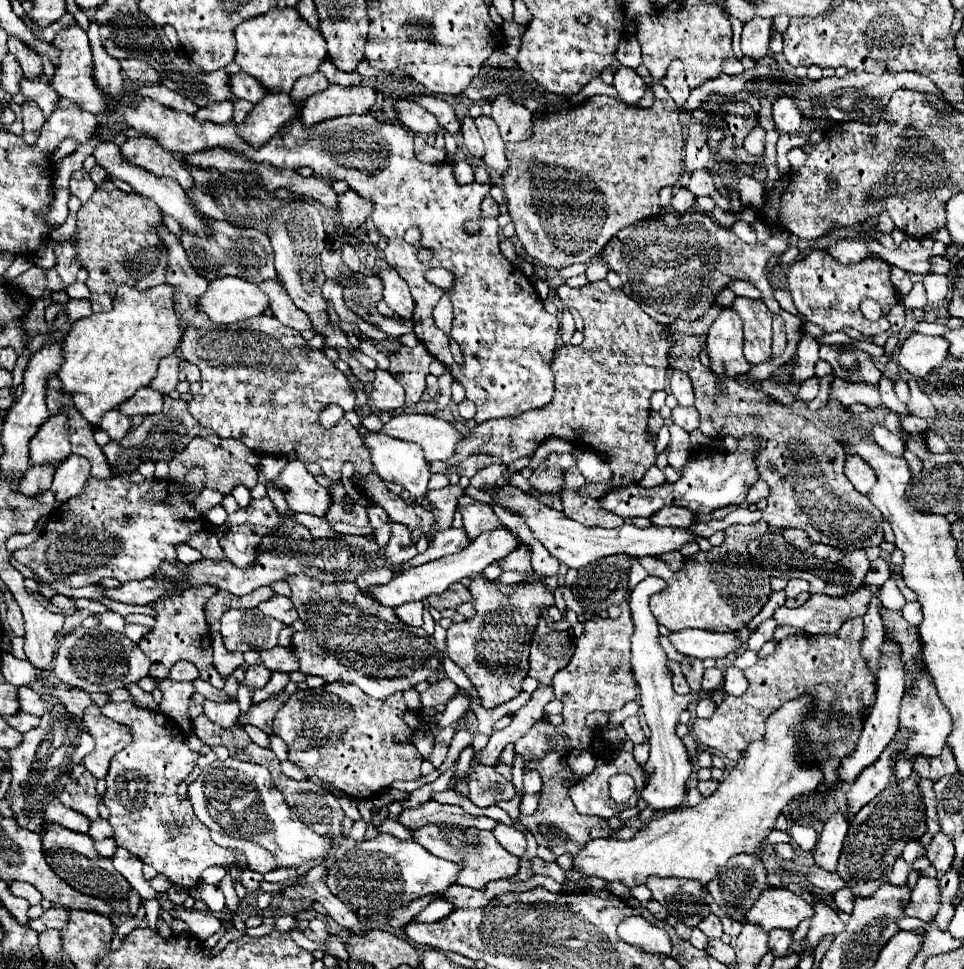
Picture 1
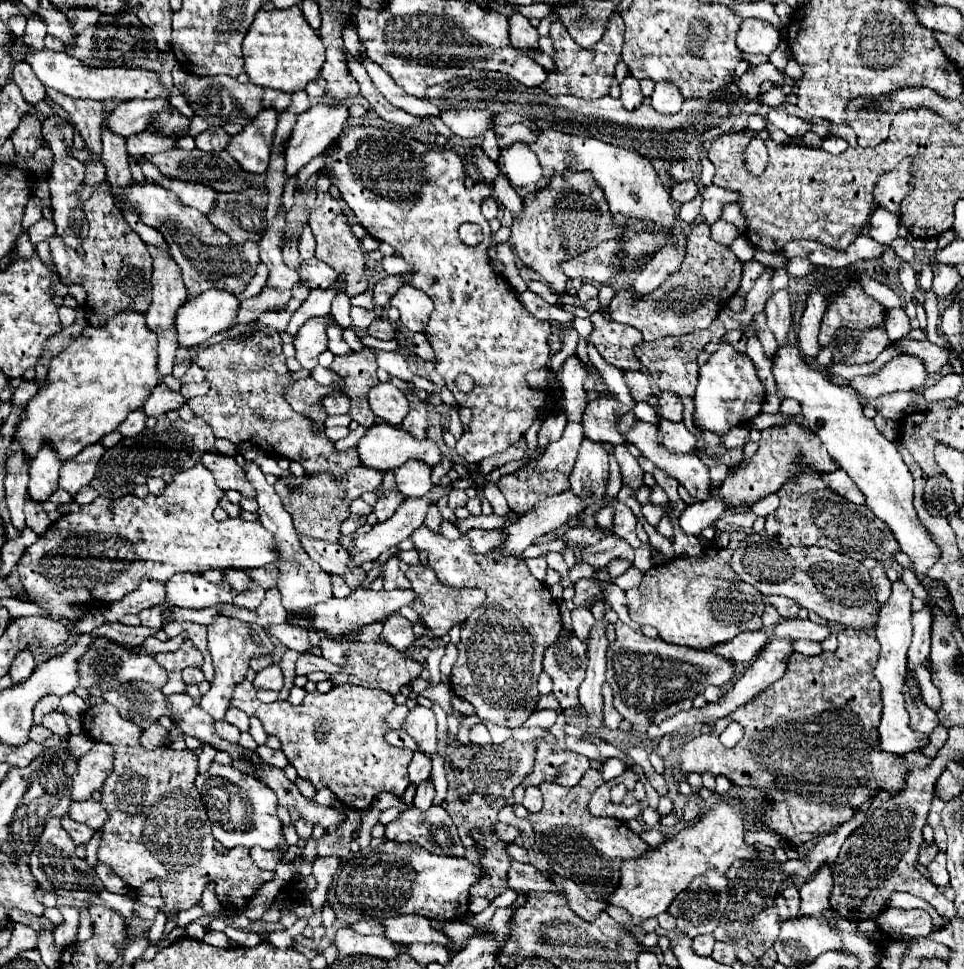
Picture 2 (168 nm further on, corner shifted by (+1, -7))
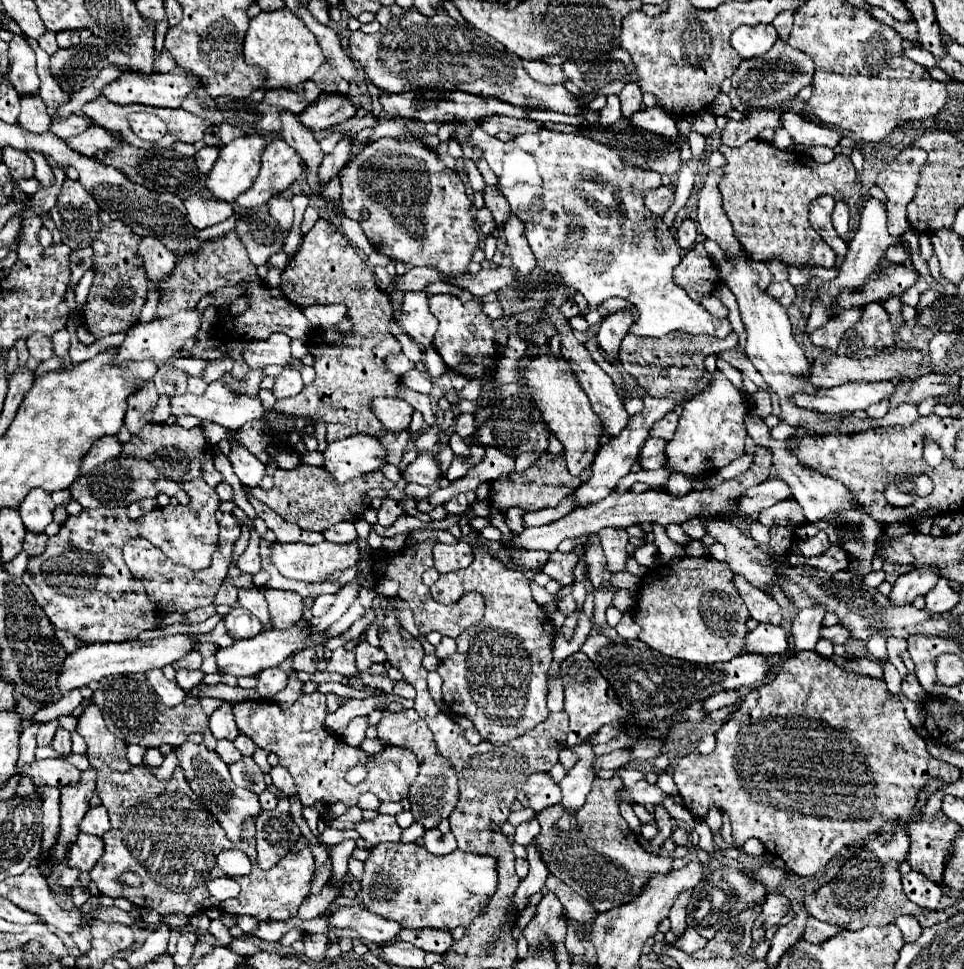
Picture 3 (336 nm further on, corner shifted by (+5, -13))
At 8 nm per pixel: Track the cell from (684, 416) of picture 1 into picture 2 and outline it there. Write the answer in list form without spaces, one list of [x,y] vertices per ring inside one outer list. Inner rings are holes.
[[[662,419],[660,429],[664,431],[664,447],[670,453],[690,453],[696,447],[696,437],[684,427],[682,421],[674,423],[674,421]]]

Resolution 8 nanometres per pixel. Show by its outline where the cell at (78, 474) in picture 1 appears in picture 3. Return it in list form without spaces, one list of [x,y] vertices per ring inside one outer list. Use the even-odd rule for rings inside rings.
[[[106,435],[100,441],[96,441],[96,445],[92,445],[88,457],[84,457],[82,465],[80,465],[80,473],[88,473],[88,469],[94,469],[96,465],[114,459],[122,453],[122,443],[118,441],[116,435]]]

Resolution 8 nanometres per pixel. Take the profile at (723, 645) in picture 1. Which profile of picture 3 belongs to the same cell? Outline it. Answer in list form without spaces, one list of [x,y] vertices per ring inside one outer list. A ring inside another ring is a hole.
[[[760,623],[746,637],[746,651],[760,655],[786,655],[790,651],[788,631],[784,627]]]

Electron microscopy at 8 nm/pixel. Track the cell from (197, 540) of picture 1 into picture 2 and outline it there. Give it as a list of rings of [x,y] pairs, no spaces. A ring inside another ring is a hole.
[[[224,569],[222,571],[222,581],[226,581],[230,587],[234,587],[236,591],[244,591],[250,585],[248,573],[242,569]]]

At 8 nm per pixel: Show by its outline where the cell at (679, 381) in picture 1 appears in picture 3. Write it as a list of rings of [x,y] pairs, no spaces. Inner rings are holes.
[[[672,411],[672,413],[668,413],[668,417],[662,417],[662,421],[658,421],[650,429],[650,437],[658,437],[658,439],[670,441],[672,435],[676,433],[676,425],[678,425],[678,413]]]

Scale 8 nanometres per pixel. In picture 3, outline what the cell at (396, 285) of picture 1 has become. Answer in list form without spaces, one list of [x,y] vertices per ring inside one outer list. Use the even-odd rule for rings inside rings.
[[[414,291],[404,295],[402,311],[400,311],[400,323],[404,331],[422,347],[432,345],[438,319],[430,313],[428,307],[428,295],[424,291]]]

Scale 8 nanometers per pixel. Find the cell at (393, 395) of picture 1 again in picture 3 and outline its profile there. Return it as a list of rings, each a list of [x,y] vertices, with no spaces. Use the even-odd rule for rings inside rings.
[[[378,397],[372,401],[374,415],[382,421],[386,431],[406,431],[414,413],[414,407],[396,397]]]

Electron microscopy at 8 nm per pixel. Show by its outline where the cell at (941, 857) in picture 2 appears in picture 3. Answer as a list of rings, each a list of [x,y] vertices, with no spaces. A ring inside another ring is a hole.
[[[916,871],[902,875],[902,889],[904,889],[906,897],[922,909],[936,909],[942,899],[940,885],[928,881],[924,875],[920,875]]]

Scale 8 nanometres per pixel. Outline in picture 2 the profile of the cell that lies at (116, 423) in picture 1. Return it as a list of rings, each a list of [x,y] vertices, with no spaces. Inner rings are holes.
[[[132,411],[132,415],[128,415],[128,419],[124,423],[120,423],[118,433],[122,437],[136,437],[138,433],[142,433],[146,429],[146,415],[142,411]]]

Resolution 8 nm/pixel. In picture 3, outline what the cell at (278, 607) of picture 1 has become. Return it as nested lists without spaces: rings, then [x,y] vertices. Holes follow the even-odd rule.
[[[302,649],[294,655],[292,659],[294,669],[296,671],[304,671],[304,673],[314,673],[318,669],[318,655],[314,649]]]

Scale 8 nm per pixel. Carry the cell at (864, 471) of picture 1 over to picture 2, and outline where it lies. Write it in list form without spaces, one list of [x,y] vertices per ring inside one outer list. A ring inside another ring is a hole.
[[[836,469],[836,471],[832,471],[832,473],[826,473],[824,475],[824,481],[826,481],[826,485],[832,489],[832,491],[836,491],[838,495],[842,495],[842,497],[846,497],[848,501],[852,501],[852,503],[864,503],[864,495],[860,495],[860,489],[856,487],[856,483],[852,483],[852,479],[848,477],[848,475],[844,475],[844,471],[840,471],[840,469]]]

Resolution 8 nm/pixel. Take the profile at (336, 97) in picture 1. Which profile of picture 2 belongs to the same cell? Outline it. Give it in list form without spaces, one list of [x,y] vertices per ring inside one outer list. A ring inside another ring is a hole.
[[[318,103],[314,107],[310,107],[308,111],[300,113],[298,121],[294,125],[294,131],[286,143],[286,175],[296,175],[302,165],[306,165],[310,159],[320,155],[328,147],[328,143],[332,143],[332,139],[336,139],[336,135],[342,133],[342,129],[348,125],[348,121],[350,121],[350,111],[342,103],[340,105]]]

